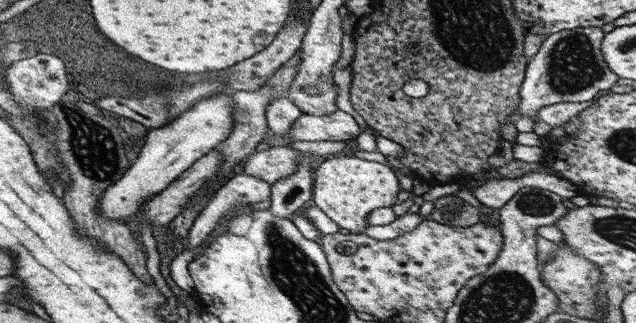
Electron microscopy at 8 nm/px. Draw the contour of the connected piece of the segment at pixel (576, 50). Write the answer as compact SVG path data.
M577 27L549 35L537 53L525 66L524 78L519 86L517 111L523 117L538 121L537 111L553 103L592 102L607 93L615 83L617 74L611 72L601 56L600 46L604 34L599 27Z

